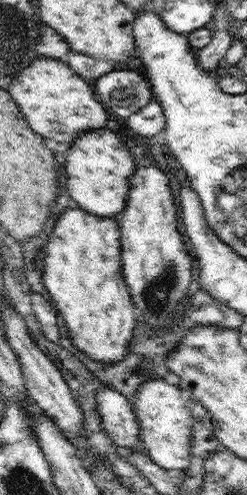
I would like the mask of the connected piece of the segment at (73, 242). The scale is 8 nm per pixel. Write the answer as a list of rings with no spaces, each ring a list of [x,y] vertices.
[[[68,209],[60,215],[52,239],[46,243],[42,275],[46,290],[55,302],[57,312],[66,320],[69,339],[84,356],[102,363],[118,363],[126,359],[135,331],[134,303],[124,282],[121,260],[121,233],[118,220],[98,217],[78,209]]]

